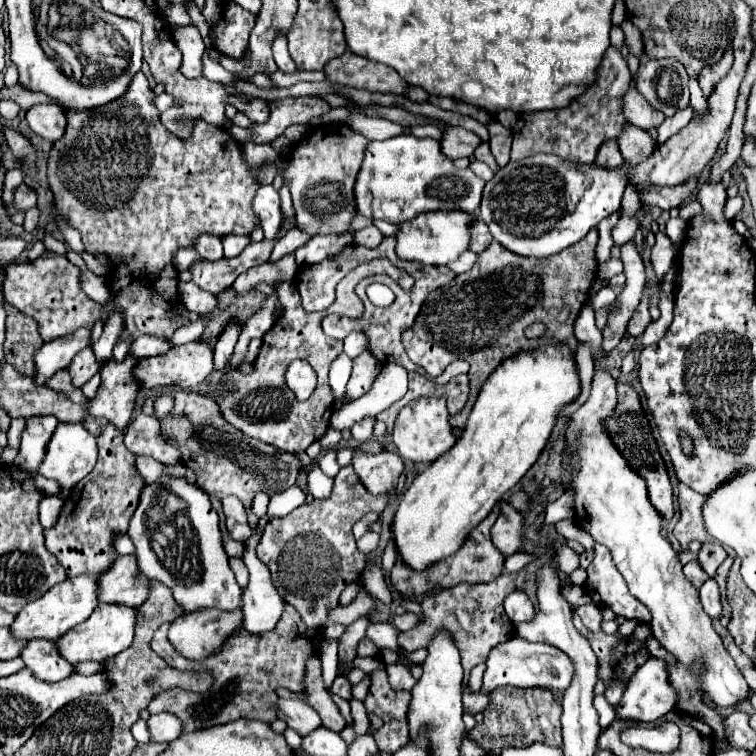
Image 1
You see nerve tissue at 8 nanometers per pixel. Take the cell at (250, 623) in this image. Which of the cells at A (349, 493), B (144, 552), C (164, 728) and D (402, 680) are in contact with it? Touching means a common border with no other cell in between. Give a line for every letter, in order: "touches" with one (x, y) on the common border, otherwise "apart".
A: touches (269, 570)
B: touches (241, 597)
C: apart
D: apart

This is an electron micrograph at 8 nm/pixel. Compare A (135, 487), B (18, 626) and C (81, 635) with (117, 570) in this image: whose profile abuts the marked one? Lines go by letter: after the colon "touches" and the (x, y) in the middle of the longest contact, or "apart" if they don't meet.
A: touches (110, 566)
B: touches (97, 590)
C: touches (118, 604)

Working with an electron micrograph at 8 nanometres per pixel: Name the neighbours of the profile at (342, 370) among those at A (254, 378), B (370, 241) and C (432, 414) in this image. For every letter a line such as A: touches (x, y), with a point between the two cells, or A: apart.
A: touches (328, 380)
B: apart
C: apart

